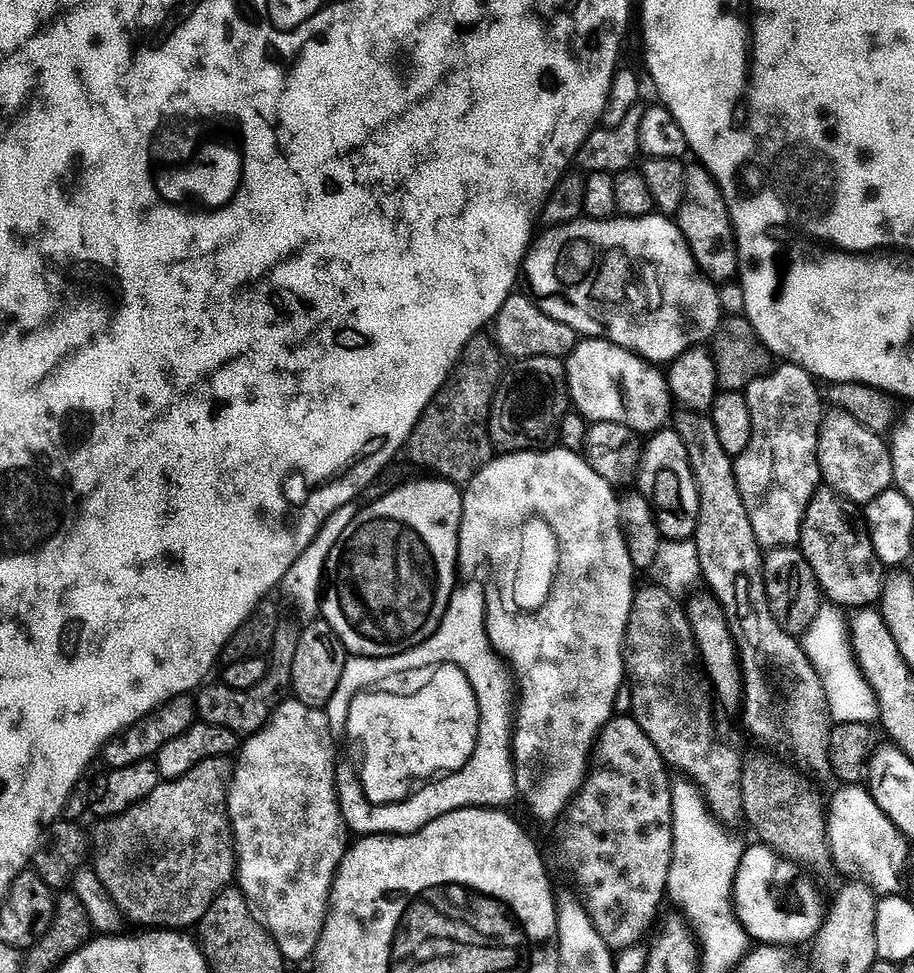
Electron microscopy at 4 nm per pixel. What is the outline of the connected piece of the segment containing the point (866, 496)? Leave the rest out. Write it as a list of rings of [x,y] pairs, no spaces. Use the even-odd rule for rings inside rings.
[[[839,410],[832,414],[832,417],[828,416],[823,421],[818,431],[818,443],[815,445],[820,475],[833,484],[829,485],[845,501],[853,500],[860,506],[867,506],[893,487],[892,449],[881,433],[872,432],[854,417]]]

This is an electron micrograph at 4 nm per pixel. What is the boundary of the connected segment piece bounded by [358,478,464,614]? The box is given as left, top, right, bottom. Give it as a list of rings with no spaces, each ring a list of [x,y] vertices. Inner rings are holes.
[[[443,478],[428,479],[432,480],[412,480],[409,484],[401,483],[399,486],[393,487],[381,500],[374,501],[368,509],[364,508],[359,513],[358,520],[360,524],[368,524],[371,520],[400,520],[400,512],[402,512],[402,523],[409,524],[424,539],[432,555],[432,563],[435,567],[438,581],[436,609],[442,614],[448,609],[450,598],[458,584],[458,581],[456,581],[456,564],[458,568],[458,561],[460,560],[460,519],[464,509],[464,498],[461,489],[453,484],[451,480]]]

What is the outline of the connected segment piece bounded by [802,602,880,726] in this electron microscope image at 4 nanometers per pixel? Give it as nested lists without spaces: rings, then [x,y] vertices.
[[[825,603],[818,610],[818,618],[814,618],[814,622],[804,633],[802,645],[814,668],[820,673],[831,708],[831,719],[836,722],[841,720],[844,726],[852,723],[875,724],[880,719],[876,692],[868,684],[856,660],[849,637],[849,621],[843,614],[845,615],[837,605]]]

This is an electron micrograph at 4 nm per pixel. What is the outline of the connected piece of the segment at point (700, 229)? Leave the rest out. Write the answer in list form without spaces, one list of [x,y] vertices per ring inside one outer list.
[[[703,166],[695,167],[689,167],[684,174],[686,178],[686,194],[678,213],[680,232],[688,239],[688,244],[692,248],[692,257],[696,259],[696,263],[699,264],[703,275],[716,282],[728,280],[731,276],[733,279],[738,272],[738,257],[736,255],[736,233],[732,230],[732,216],[728,212],[728,203],[725,202],[722,190],[711,172]]]

